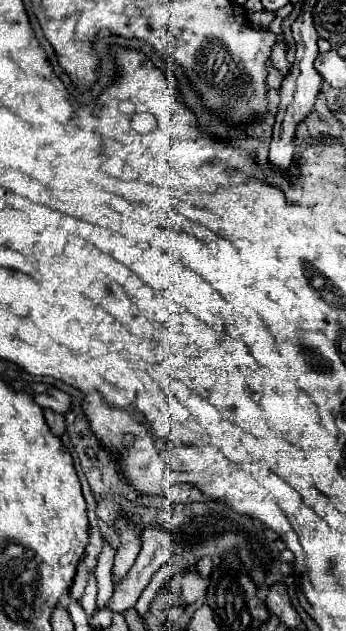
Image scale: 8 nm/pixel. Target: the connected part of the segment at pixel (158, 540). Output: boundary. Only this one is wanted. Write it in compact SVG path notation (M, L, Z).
M146 528L142 534L142 550L130 572L114 586L114 594L106 604L108 610L112 614L124 614L126 610L134 608L154 572L170 560L172 550L174 544L162 528Z

